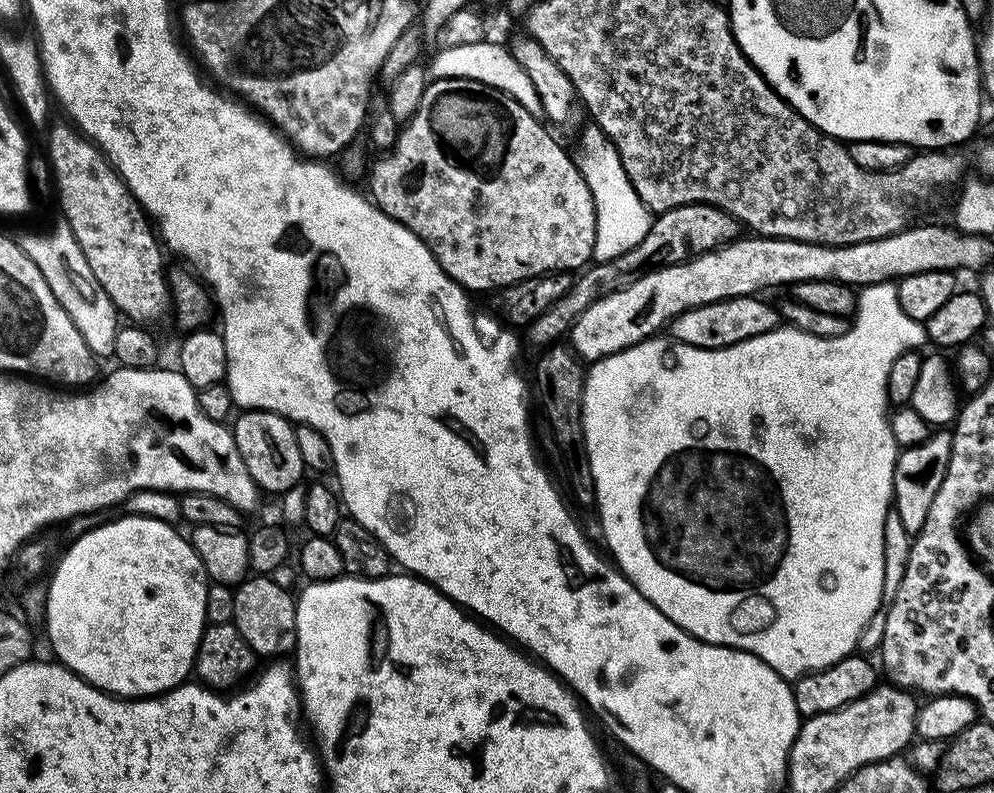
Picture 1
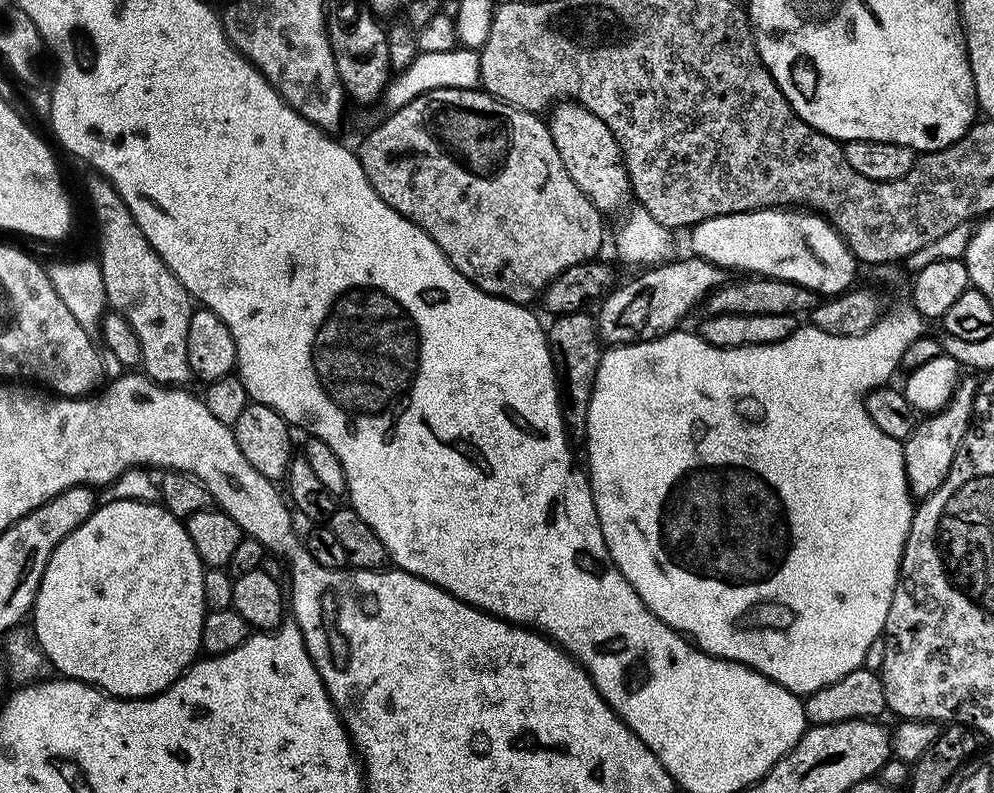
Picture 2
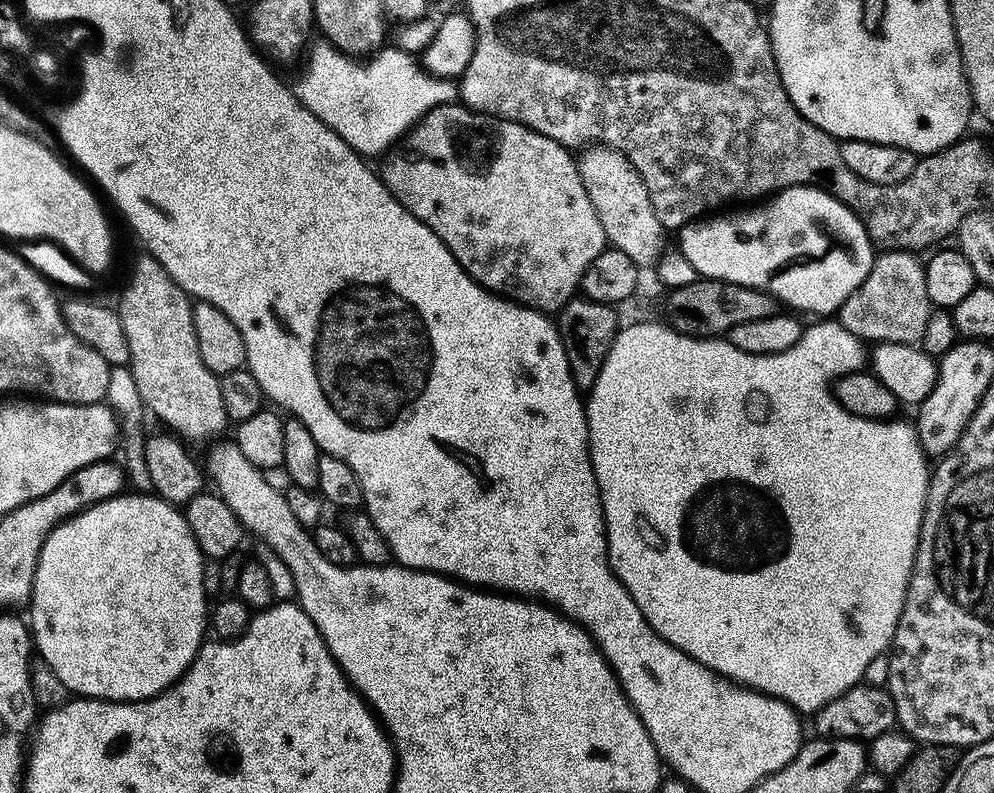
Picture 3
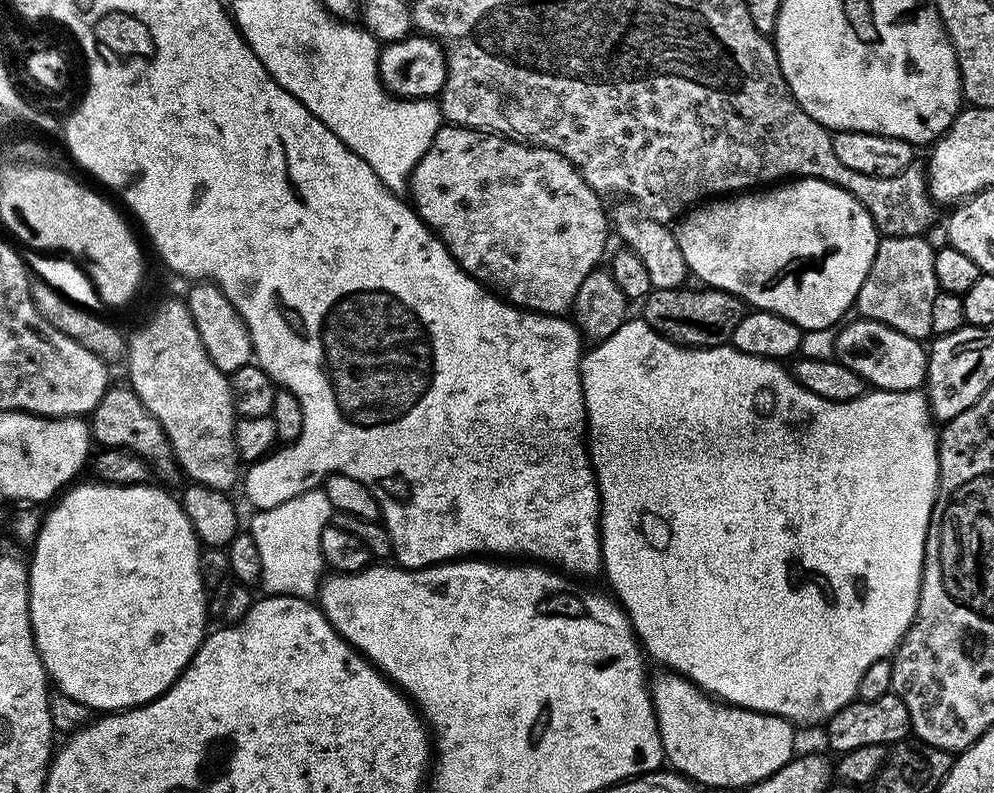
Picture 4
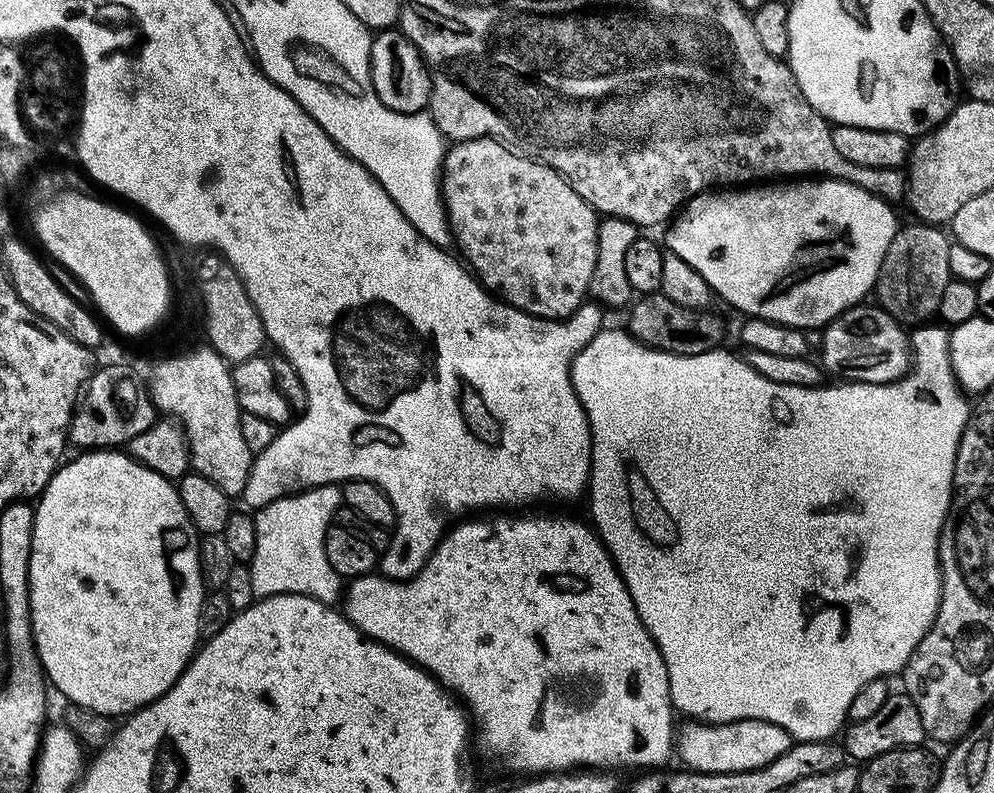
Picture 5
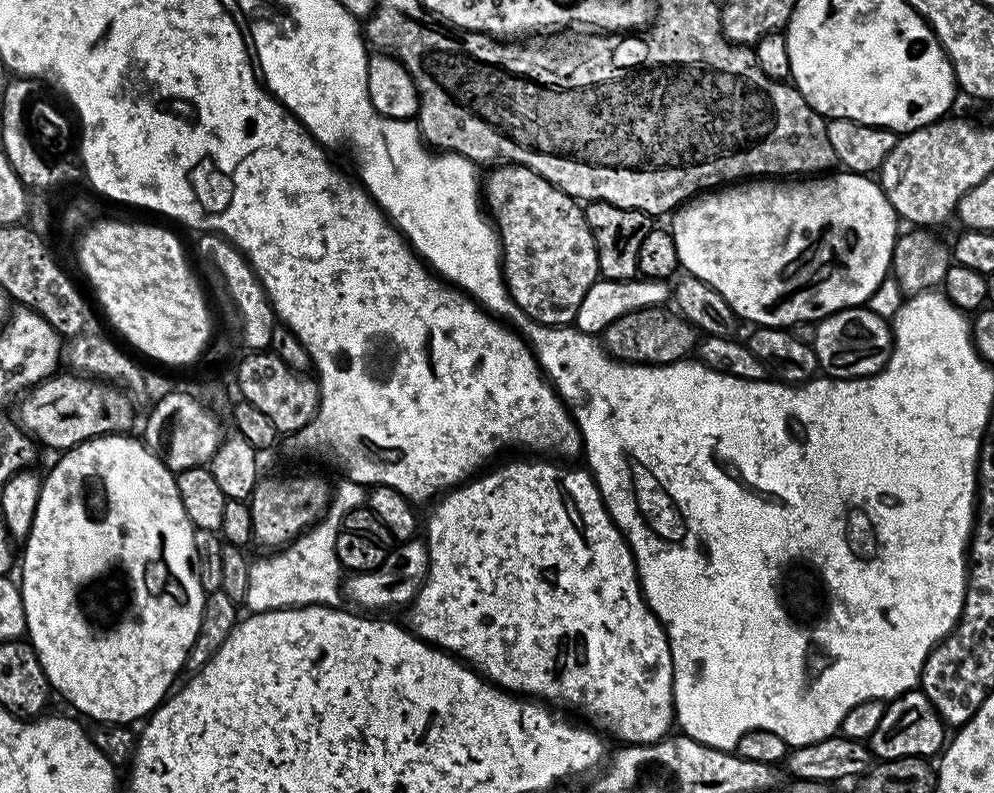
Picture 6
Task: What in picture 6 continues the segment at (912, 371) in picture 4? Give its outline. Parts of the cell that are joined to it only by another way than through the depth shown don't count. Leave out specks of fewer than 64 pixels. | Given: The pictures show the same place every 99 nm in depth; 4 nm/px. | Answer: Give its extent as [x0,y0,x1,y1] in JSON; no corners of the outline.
[812,306,894,380]

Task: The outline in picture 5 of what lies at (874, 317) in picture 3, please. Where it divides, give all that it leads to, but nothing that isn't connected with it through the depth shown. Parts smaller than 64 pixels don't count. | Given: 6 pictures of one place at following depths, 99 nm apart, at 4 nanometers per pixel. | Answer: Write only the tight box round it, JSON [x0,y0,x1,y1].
[874,222,952,322]

